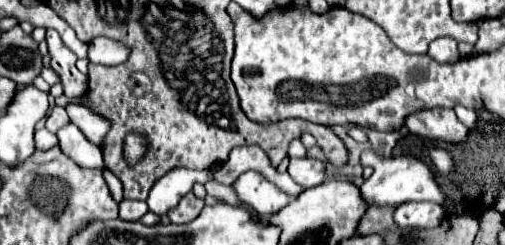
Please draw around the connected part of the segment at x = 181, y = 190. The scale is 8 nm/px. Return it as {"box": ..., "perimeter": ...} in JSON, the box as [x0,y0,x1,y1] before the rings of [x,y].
{"box":[147,168,213,216],"perimeter":[[[179,168],[179,170],[171,170],[167,176],[163,176],[161,180],[155,182],[155,186],[149,192],[147,204],[149,210],[163,216],[169,210],[173,210],[179,200],[193,188],[195,182],[205,184],[213,174],[203,170],[187,170],[187,168]]]}

